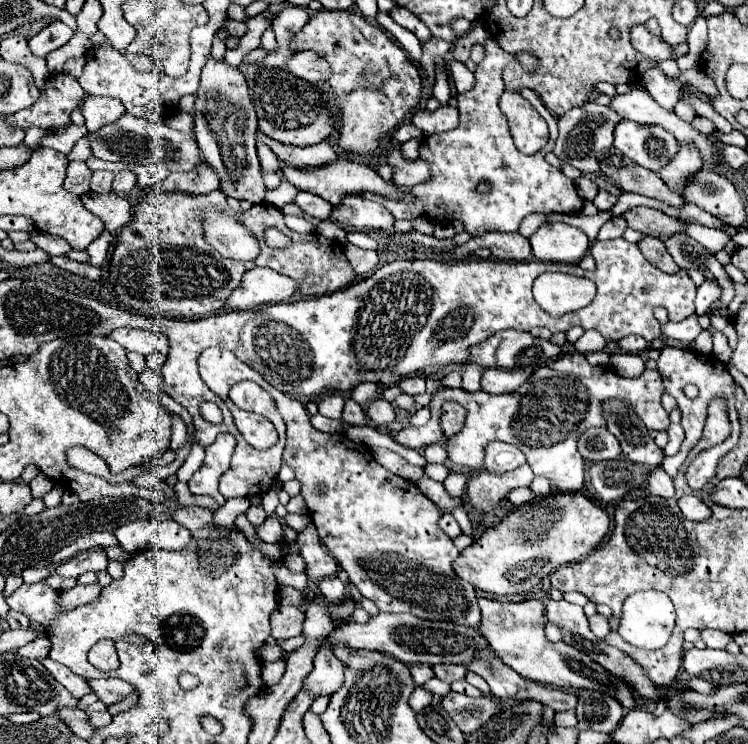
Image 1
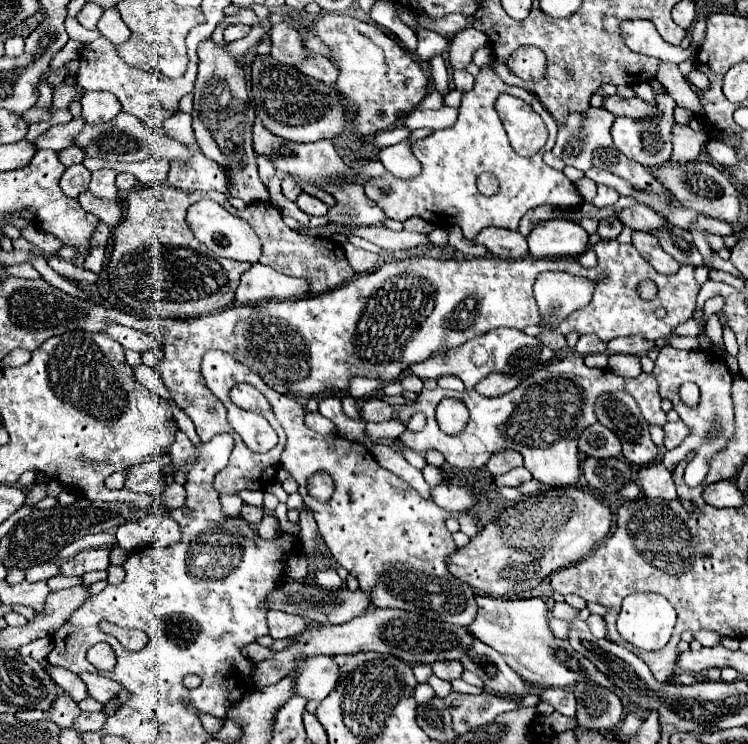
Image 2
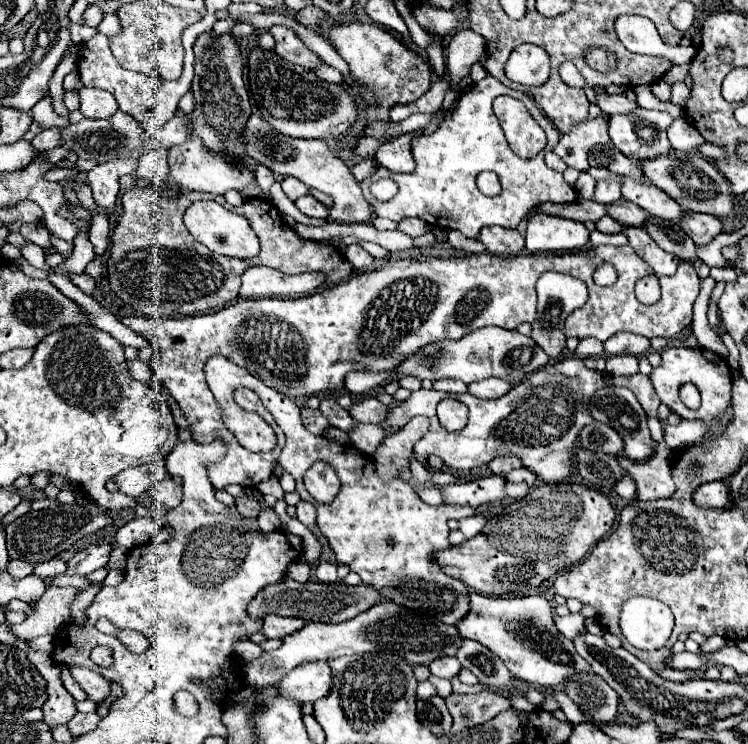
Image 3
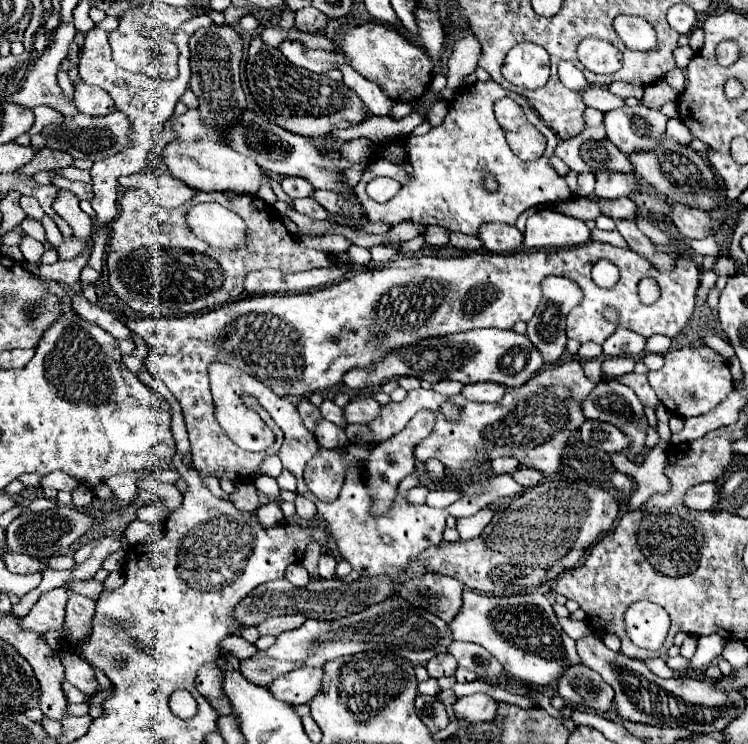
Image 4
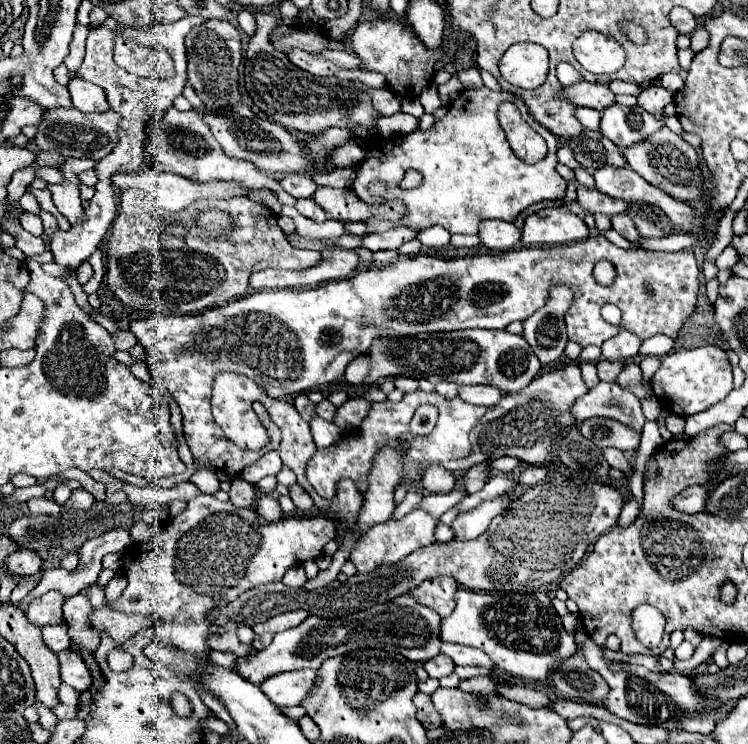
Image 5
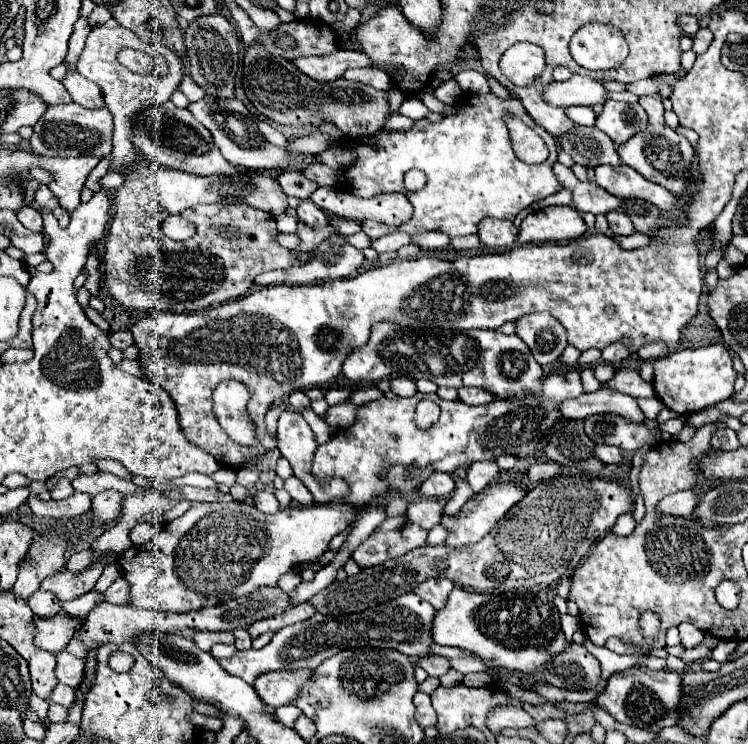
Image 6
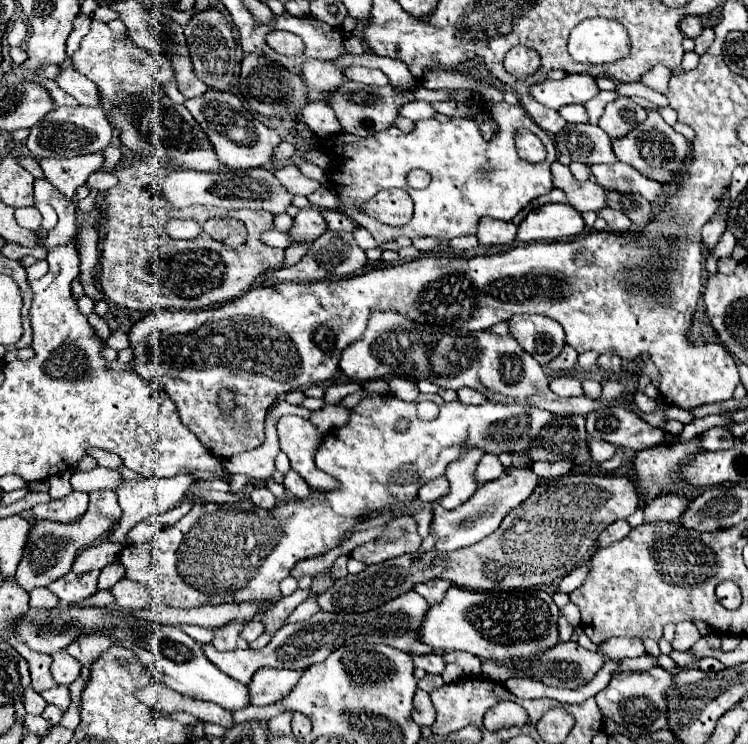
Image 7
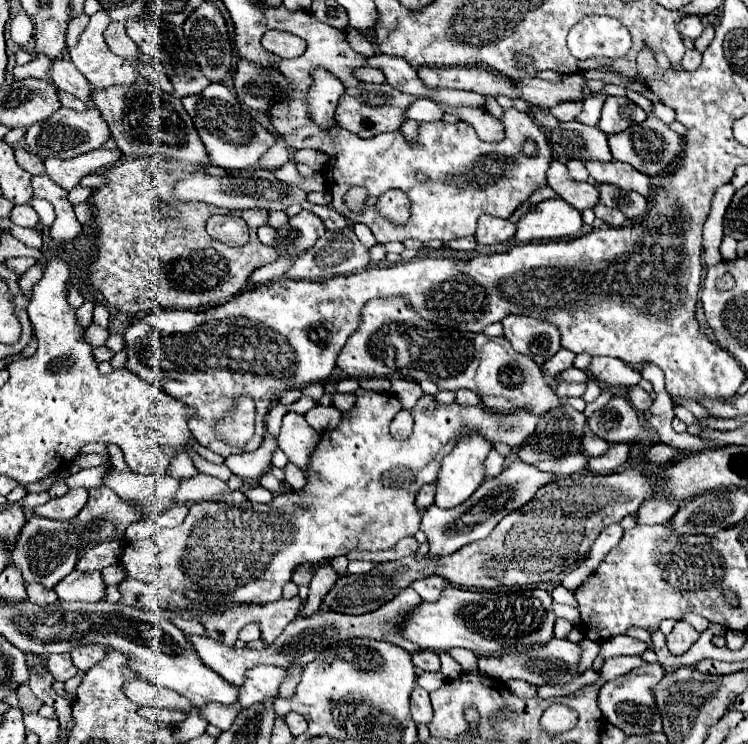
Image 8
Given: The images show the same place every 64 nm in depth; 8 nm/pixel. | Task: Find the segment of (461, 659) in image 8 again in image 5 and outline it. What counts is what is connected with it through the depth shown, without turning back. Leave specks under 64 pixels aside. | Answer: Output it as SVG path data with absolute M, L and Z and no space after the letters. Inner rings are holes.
M456 666L454 672L460 676L460 680L466 680L466 678L472 678L472 676L486 674L486 668L480 668L480 666Z

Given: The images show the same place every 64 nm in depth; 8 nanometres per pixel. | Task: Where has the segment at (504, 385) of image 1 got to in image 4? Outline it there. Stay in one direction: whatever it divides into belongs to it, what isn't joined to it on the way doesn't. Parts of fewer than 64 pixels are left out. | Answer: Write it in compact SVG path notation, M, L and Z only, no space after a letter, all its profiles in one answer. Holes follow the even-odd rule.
M480 382L480 384L470 384L462 388L462 396L466 396L472 402L500 402L504 396L506 388L500 384L492 384L492 382Z

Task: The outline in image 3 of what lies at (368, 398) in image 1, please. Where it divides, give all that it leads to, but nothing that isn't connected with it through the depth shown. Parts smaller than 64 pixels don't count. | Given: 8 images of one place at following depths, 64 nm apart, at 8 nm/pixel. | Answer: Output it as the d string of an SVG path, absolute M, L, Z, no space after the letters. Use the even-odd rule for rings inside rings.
M486 326L462 336L460 340L440 340L436 344L428 344L408 360L402 360L390 372L350 372L344 378L344 384L352 394L366 394L382 386L384 382L392 380L396 374L410 374L420 380L426 378L432 382L440 378L456 378L462 380L464 384L484 378L502 378L514 386L524 380L524 374L532 374L546 364L548 364L546 352L530 336L522 336L518 330Z

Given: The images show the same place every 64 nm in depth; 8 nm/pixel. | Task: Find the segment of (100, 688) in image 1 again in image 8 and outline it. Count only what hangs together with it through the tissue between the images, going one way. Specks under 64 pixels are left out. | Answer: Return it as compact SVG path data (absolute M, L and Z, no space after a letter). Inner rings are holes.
M50 654L48 656L48 670L54 676L54 680L58 682L66 682L68 678L76 676L76 668L72 664L70 654Z

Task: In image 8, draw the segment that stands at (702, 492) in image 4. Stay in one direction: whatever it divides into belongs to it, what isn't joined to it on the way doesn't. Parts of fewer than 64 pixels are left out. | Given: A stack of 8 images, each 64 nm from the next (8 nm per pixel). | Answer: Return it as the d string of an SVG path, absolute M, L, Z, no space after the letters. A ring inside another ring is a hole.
M648 500L640 506L638 514L638 524L664 524L668 522L674 512L676 512L676 504L668 502L668 500Z

